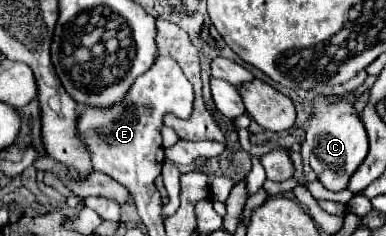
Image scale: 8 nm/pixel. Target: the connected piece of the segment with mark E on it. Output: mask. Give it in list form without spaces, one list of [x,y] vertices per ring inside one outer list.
[[[159,58],[145,74],[141,74],[131,90],[127,92],[127,98],[123,102],[109,106],[107,110],[99,106],[85,106],[83,112],[77,118],[77,132],[83,146],[87,146],[87,152],[91,154],[91,166],[93,170],[99,170],[103,174],[109,174],[117,182],[123,182],[125,186],[125,174],[161,174],[163,164],[163,144],[161,144],[161,126],[163,116],[167,112],[173,112],[179,118],[189,118],[193,110],[193,86],[181,72],[181,68],[171,58]]]

